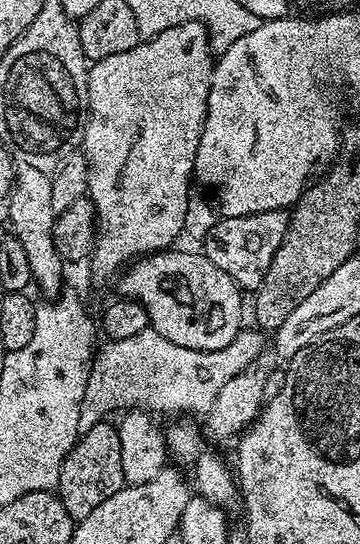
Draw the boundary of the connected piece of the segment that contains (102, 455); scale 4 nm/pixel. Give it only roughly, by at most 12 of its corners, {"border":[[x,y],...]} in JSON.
{"border":[[102,420],[63,460],[55,493],[91,516],[124,485],[117,426]]}

